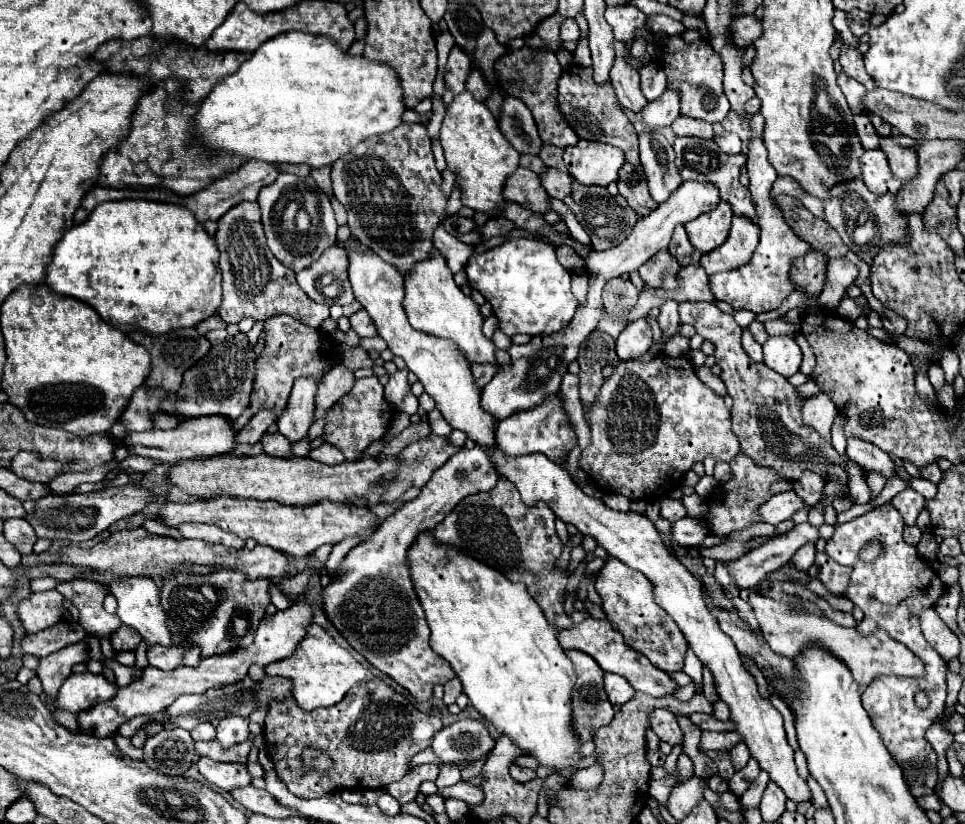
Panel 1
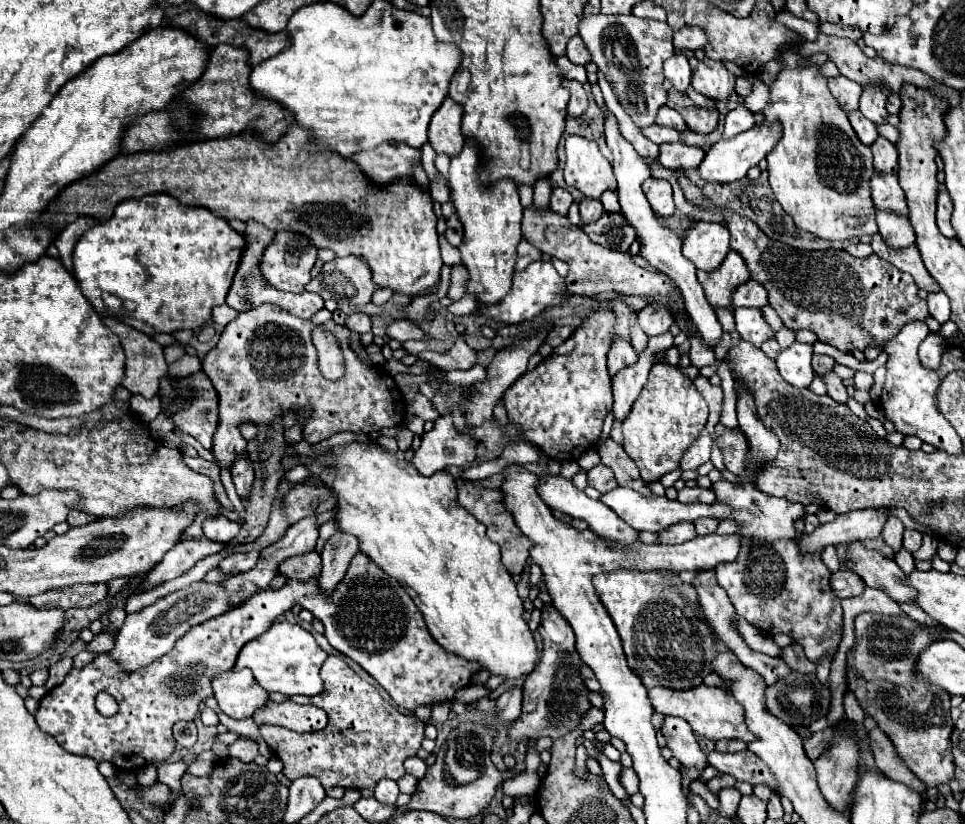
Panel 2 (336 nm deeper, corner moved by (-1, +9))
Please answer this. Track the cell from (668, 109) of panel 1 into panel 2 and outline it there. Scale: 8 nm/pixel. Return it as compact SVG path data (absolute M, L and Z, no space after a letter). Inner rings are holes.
M673 55L671 59L667 59L663 63L663 73L677 91L681 91L683 95L687 93L687 87L691 83L691 69L685 55Z

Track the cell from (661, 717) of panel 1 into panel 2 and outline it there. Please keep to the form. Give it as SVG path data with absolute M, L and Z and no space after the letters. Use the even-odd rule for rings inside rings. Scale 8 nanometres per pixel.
M713 749L711 753L707 753L707 761L719 773L733 775L737 781L745 781L751 785L765 783L771 789L775 789L769 767L765 767L765 763L761 763L761 759L757 759L757 755L753 755L747 749L739 751L739 753L721 753L721 751Z

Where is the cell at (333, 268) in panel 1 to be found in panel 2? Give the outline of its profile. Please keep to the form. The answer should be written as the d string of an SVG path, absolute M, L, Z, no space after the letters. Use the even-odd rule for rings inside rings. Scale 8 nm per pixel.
M355 255L335 259L333 263L335 263L335 271L343 273L351 281L351 285L355 287L355 295L349 301L353 305L367 305L371 301L373 291L377 289L377 285L371 281L369 265L363 259L355 257Z

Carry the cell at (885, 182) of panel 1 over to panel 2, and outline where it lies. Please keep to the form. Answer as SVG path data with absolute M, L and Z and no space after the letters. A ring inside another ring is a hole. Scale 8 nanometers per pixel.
M875 171L871 177L871 197L877 209L887 209L895 213L907 213L905 193L899 187L895 173Z

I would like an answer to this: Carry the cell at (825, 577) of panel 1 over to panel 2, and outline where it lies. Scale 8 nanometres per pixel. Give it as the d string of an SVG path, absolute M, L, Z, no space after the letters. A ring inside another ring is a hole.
M843 569L843 571L837 571L831 575L831 587L839 599L847 599L847 597L861 595L865 589L865 583L853 571Z

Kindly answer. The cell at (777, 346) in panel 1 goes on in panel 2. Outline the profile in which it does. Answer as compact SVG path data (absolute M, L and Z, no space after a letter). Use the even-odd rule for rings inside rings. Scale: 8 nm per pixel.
M795 341L791 347L781 349L777 355L777 369L781 377L795 387L809 387L815 375L811 369L811 355L813 355L811 343Z

